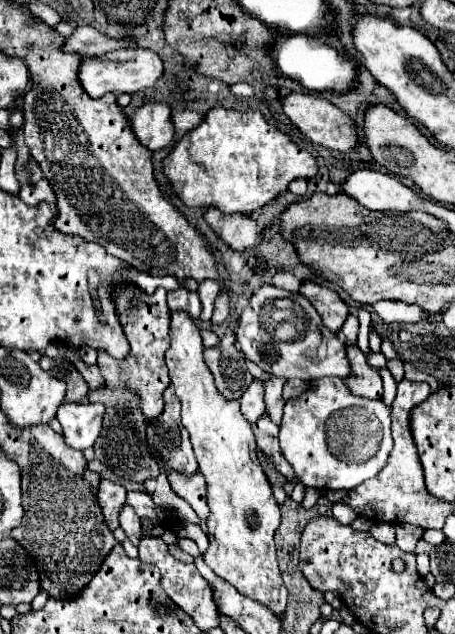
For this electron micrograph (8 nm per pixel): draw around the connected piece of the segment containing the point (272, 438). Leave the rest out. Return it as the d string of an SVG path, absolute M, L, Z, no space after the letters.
M267 414L261 416L261 420L257 420L253 424L253 434L257 438L257 446L263 450L263 454L269 458L269 462L289 480L295 482L295 472L291 468L291 464L283 458L281 448L279 448L279 426L271 422L271 418Z

